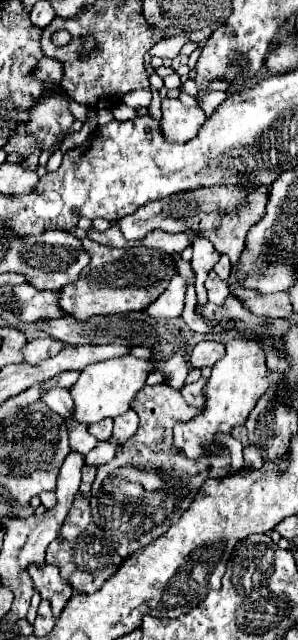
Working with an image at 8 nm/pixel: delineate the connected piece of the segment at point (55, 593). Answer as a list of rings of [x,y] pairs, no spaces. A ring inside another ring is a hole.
[[[42,566],[30,568],[30,576],[34,580],[36,590],[40,592],[42,600],[48,600],[52,606],[52,614],[56,614],[56,618],[60,616],[60,612],[64,610],[66,602],[70,600],[70,596],[74,594],[72,586],[68,586],[68,582],[64,582],[64,578],[60,578],[60,568],[58,566]]]

